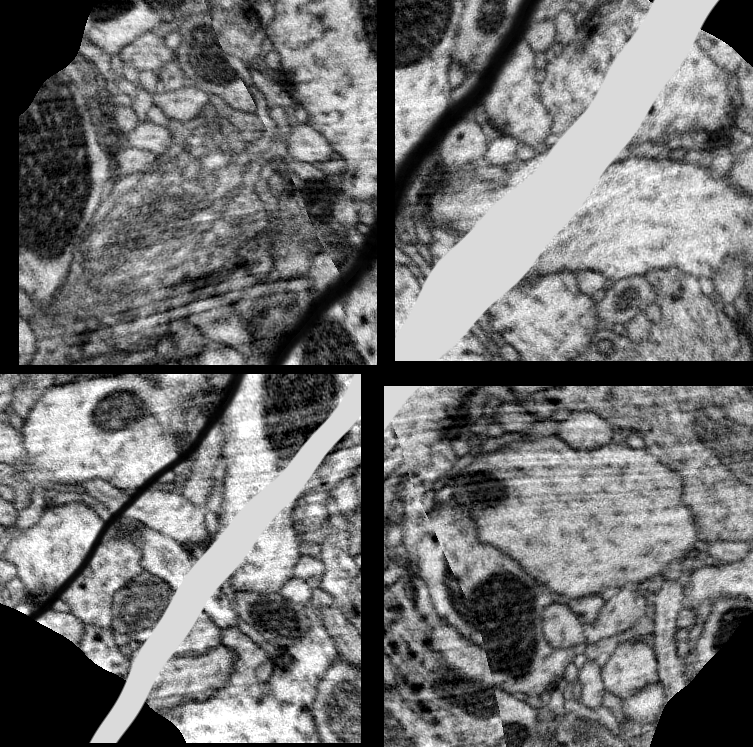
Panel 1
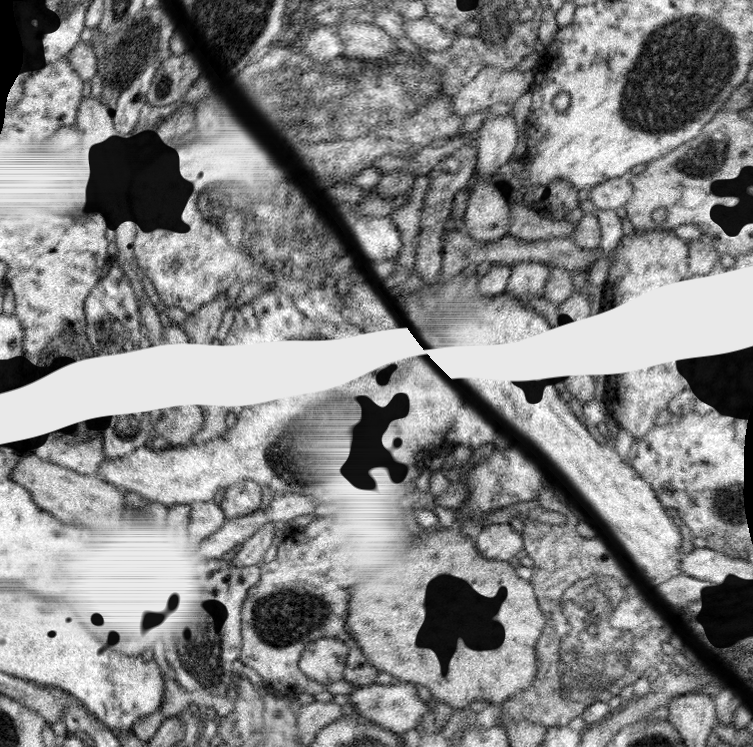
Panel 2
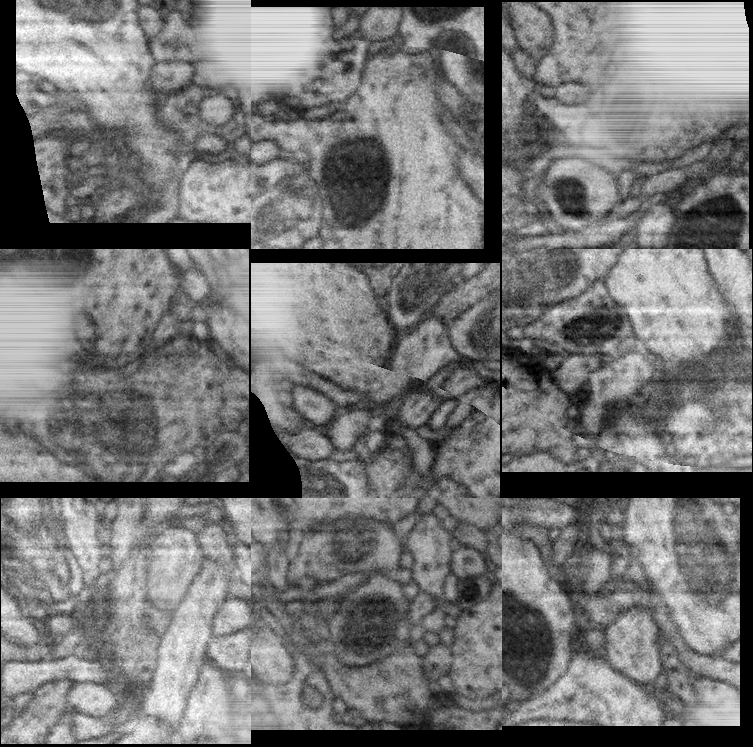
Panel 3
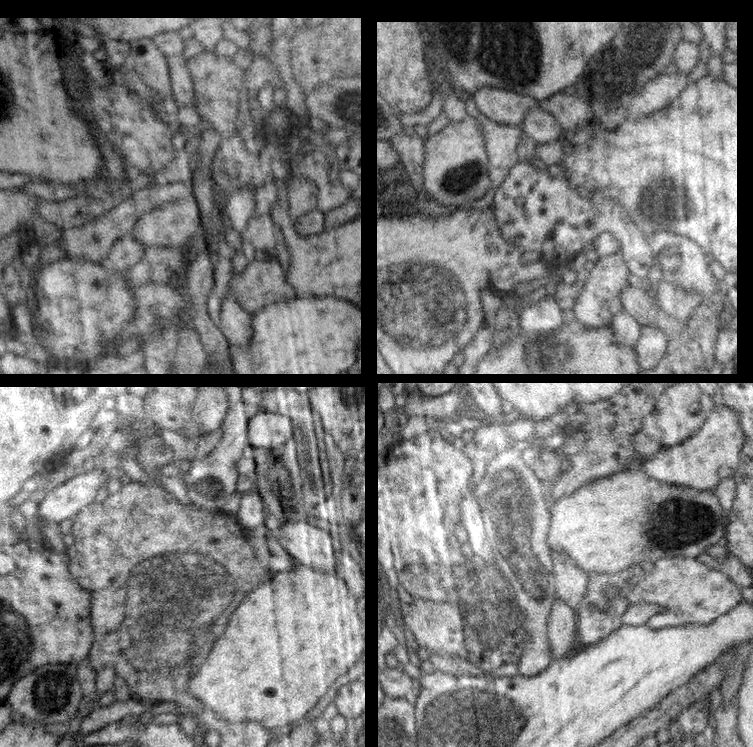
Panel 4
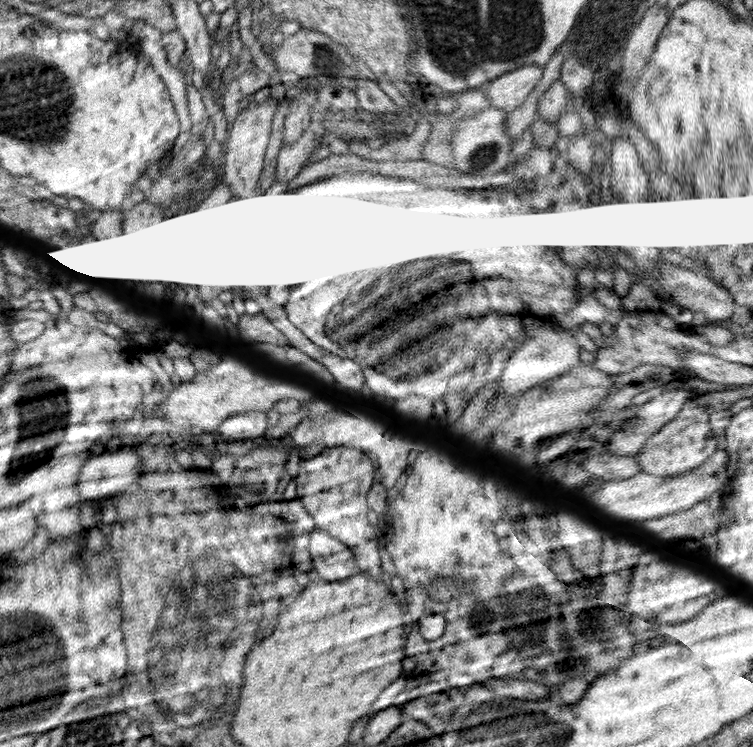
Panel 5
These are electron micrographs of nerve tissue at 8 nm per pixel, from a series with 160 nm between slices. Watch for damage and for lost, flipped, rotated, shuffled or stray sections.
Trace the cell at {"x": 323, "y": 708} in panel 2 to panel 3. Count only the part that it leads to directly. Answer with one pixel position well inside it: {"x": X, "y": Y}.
{"x": 348, "y": 427}

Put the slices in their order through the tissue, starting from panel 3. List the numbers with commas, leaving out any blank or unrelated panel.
3, 4, 5, 2, 1

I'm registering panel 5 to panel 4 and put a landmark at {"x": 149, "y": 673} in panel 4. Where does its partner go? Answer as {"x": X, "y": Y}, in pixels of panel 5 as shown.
{"x": 175, "y": 714}

